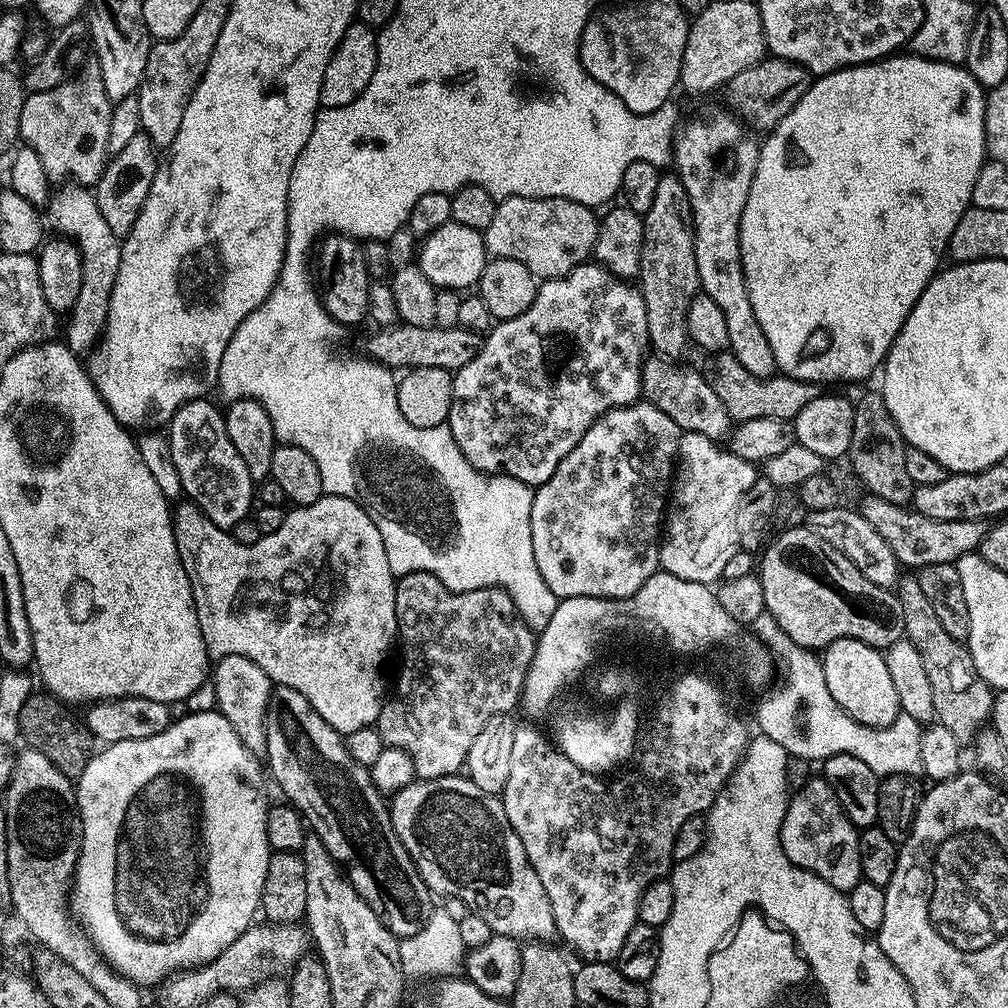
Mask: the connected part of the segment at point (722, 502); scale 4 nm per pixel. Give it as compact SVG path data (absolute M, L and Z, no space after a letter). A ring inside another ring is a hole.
M683 433L670 485L670 507L662 536L660 568L683 580L715 585L723 577L726 562L741 551L736 511L742 494L754 486L757 478L757 465L749 460L738 458L727 447L706 438L706 434Z

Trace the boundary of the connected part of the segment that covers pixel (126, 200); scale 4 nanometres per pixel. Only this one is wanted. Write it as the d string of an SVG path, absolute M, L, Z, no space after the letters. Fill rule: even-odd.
M141 130L138 134L134 134L134 138L130 138L130 142L126 142L126 146L122 146L122 150L118 150L118 154L109 159L104 165L104 173L100 175L99 180L94 185L94 195L98 204L98 210L102 212L102 217L106 218L107 225L119 238L127 236L128 231L134 226L134 222L138 218L138 214L142 210L142 206L146 202L146 194L150 194L150 186L156 177L156 169L158 167L158 149L153 144L152 139Z

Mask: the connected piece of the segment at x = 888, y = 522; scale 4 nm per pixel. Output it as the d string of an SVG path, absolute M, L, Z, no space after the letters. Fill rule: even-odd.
M864 494L858 503L858 511L866 522L870 522L870 526L874 526L874 530L878 530L878 534L882 534L890 550L894 550L894 558L898 558L900 565L908 570L919 570L935 564L955 564L966 554L979 549L986 531L985 521L982 520L938 522L938 518L926 518L921 512L909 510L903 504L886 502L886 498L871 494Z

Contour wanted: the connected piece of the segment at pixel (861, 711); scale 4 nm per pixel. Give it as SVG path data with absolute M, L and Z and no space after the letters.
M842 638L823 649L822 659L826 686L830 686L830 694L834 694L834 700L842 710L846 710L846 714L850 714L850 718L862 722L862 726L885 728L902 715L898 690L894 690L881 649L871 648L866 642L858 642L854 638Z

